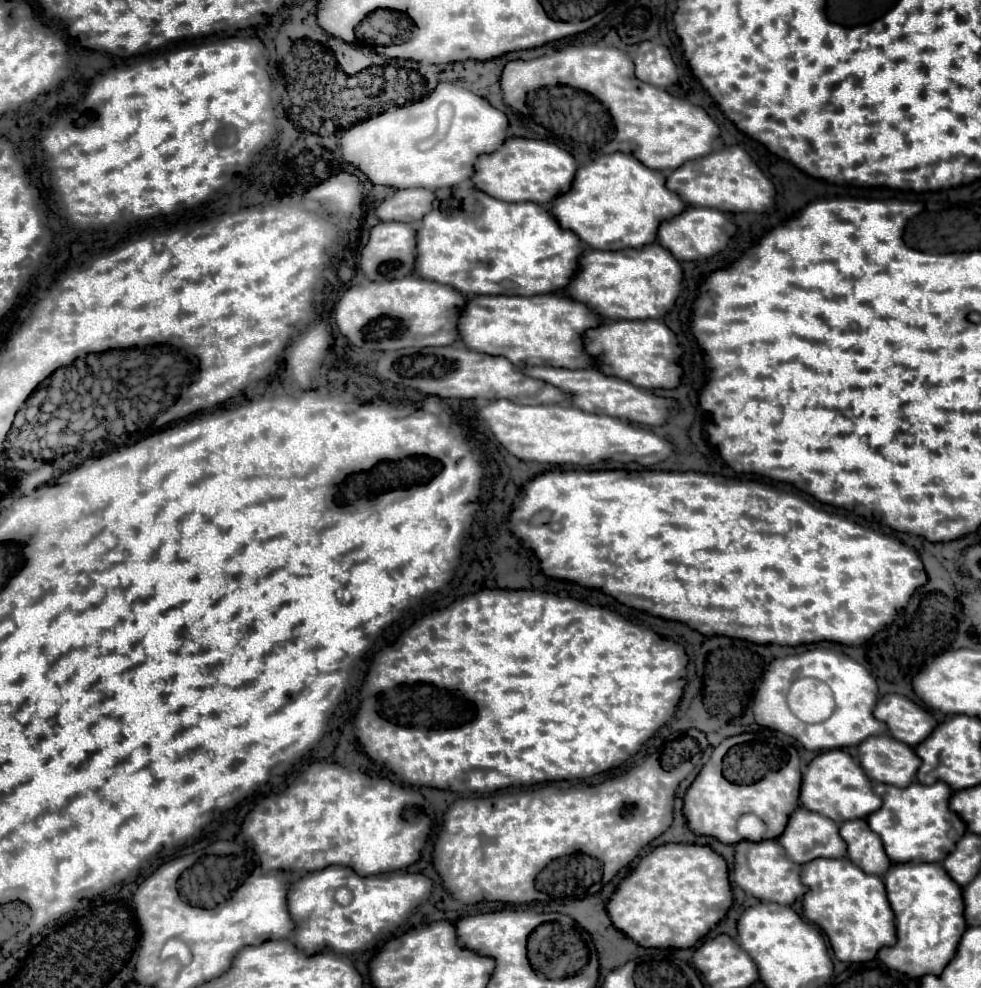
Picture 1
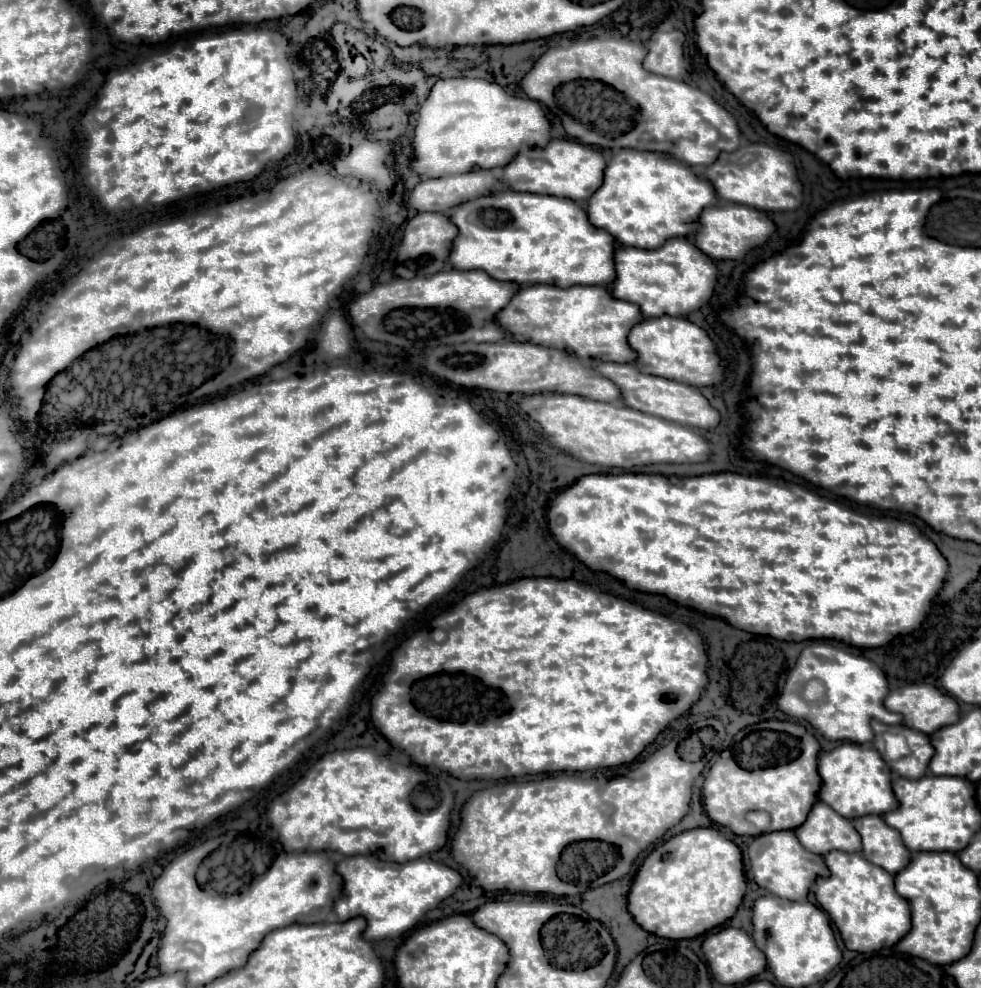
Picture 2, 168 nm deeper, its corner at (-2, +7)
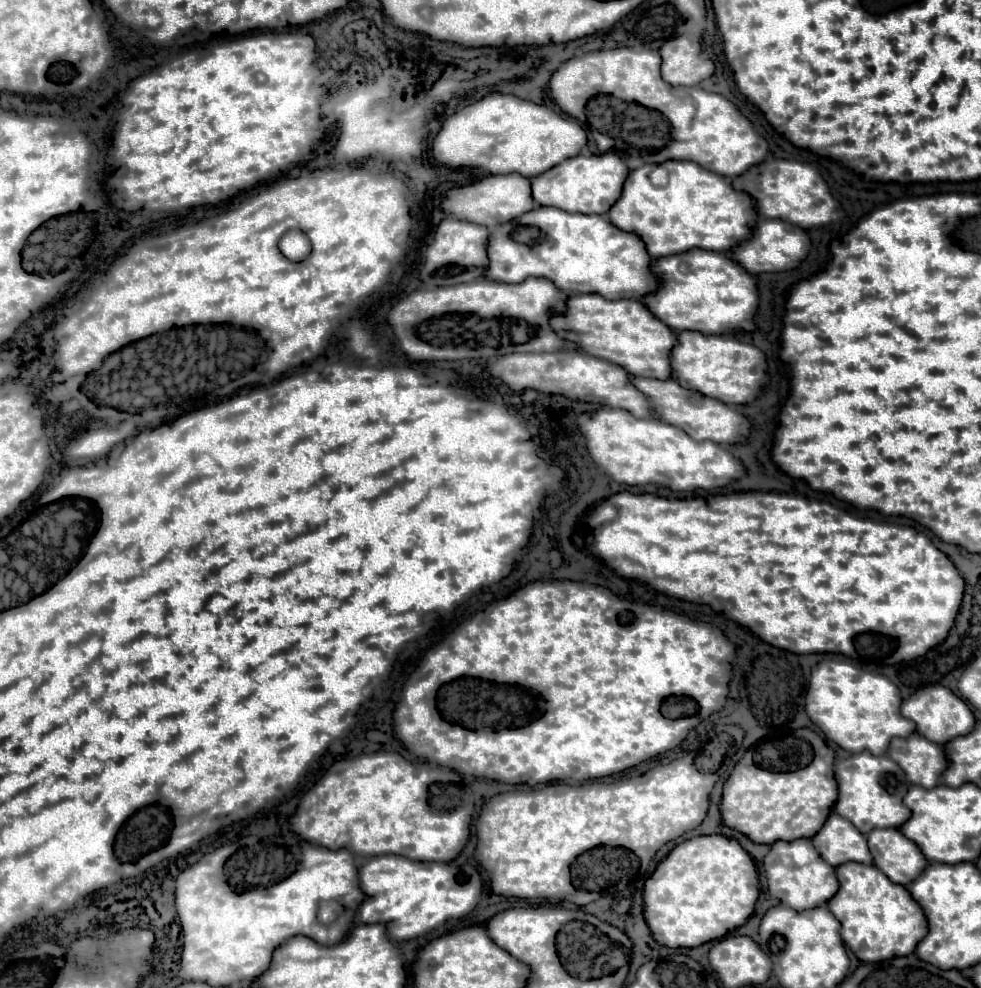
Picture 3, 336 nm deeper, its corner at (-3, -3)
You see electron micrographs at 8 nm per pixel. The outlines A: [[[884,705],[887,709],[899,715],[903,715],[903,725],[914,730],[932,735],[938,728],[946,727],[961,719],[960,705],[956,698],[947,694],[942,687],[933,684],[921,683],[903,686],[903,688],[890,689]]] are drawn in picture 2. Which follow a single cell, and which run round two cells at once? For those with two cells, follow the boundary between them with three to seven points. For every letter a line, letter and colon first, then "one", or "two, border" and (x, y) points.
A: one

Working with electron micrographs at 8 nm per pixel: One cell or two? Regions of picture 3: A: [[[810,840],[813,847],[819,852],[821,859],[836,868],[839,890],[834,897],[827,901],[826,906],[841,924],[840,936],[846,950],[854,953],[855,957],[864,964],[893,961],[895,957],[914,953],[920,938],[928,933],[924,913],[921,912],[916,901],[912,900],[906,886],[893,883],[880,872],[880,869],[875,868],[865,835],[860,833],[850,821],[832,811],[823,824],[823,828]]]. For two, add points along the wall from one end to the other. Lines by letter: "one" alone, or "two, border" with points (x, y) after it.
A: two, border (871, 864), (848, 861), (842, 862), (836, 868)

